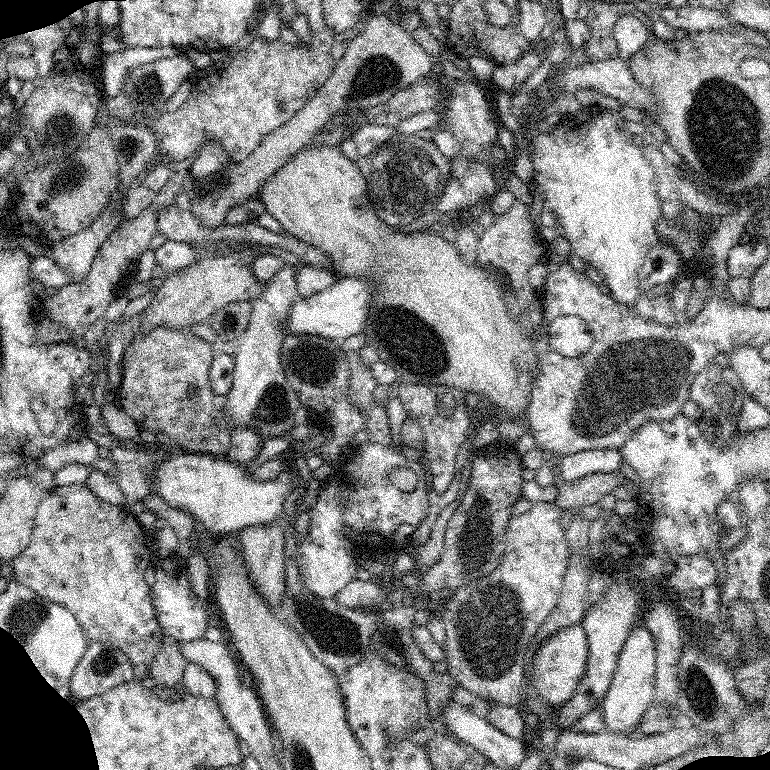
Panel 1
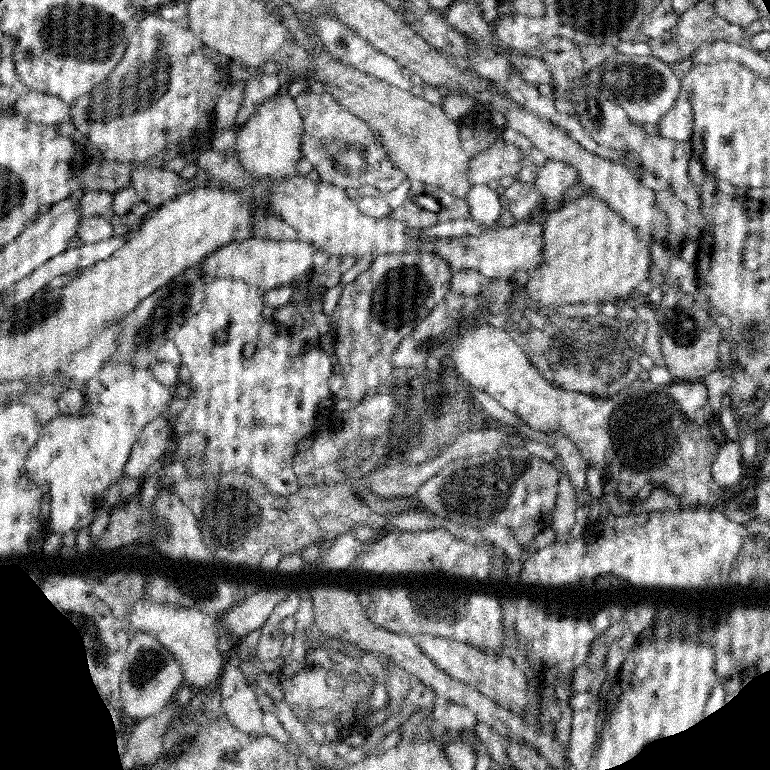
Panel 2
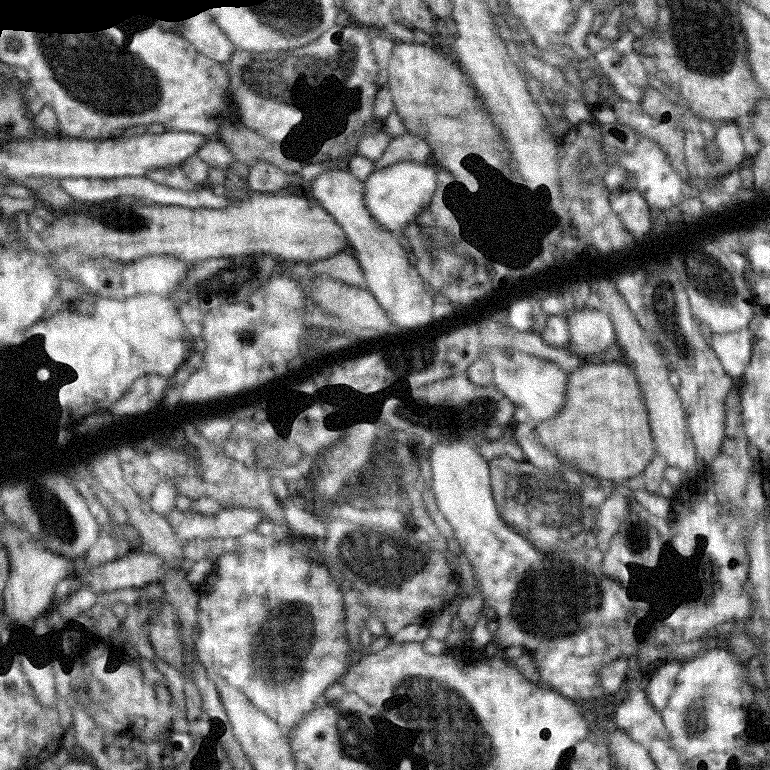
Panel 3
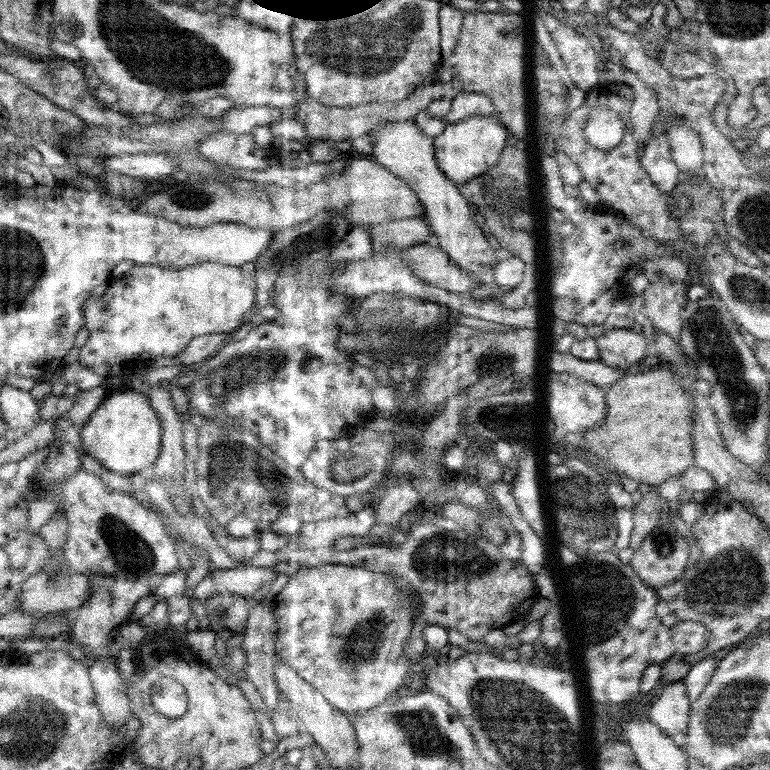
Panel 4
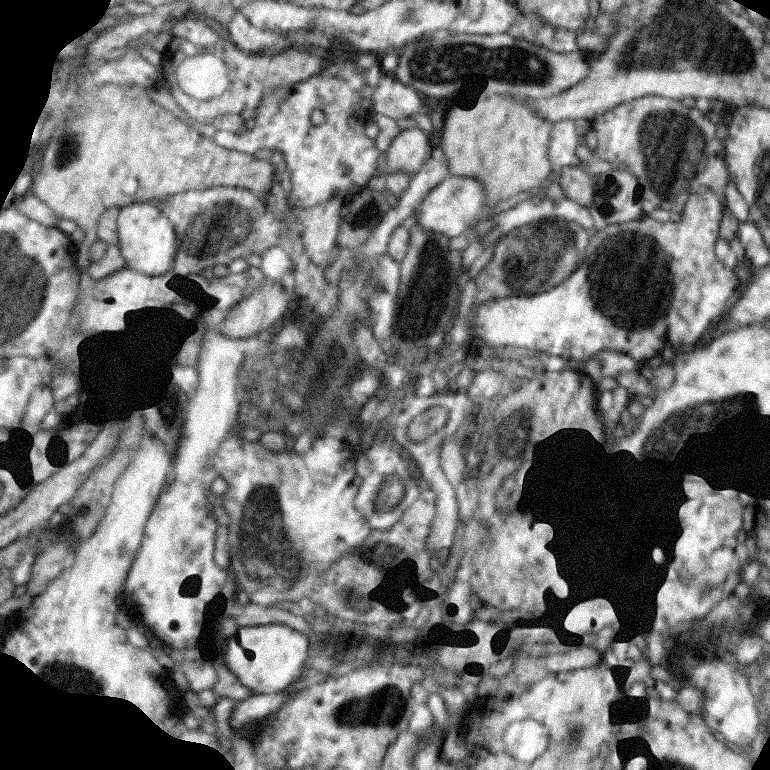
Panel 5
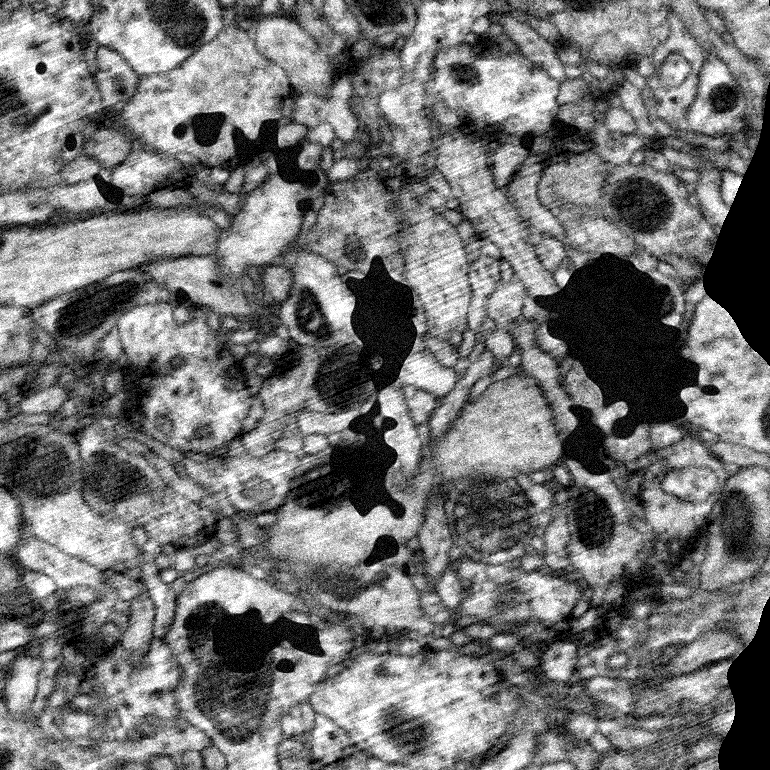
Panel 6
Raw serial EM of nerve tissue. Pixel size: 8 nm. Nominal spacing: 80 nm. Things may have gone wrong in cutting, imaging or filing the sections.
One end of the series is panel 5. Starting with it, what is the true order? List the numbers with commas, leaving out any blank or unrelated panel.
5, 4, 3, 2, 6, 1

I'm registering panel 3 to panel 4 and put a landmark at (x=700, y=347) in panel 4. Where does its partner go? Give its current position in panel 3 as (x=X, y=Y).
(x=659, y=330)

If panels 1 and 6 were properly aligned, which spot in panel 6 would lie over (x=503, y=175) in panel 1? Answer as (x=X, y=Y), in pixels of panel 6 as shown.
(x=464, y=615)

